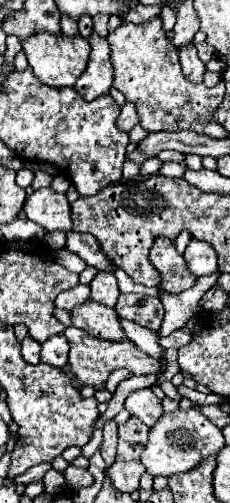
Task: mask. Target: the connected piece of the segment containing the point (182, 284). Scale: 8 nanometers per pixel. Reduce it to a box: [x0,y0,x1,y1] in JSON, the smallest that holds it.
[149,238,197,294]

